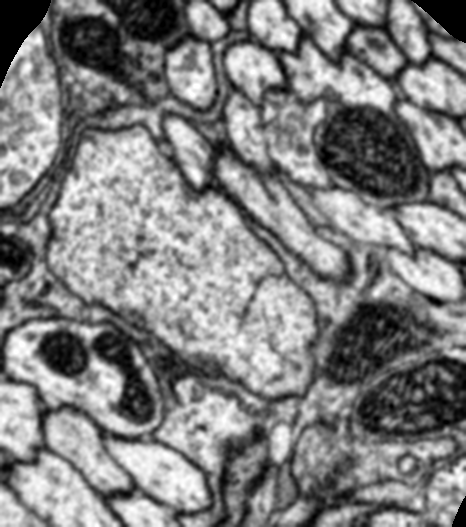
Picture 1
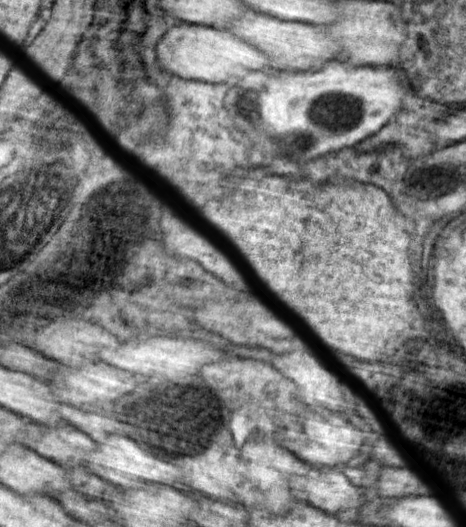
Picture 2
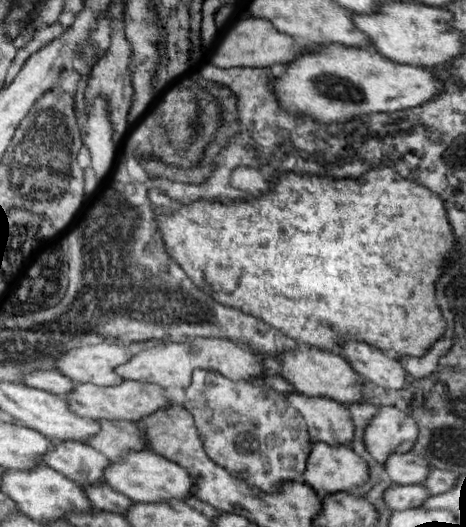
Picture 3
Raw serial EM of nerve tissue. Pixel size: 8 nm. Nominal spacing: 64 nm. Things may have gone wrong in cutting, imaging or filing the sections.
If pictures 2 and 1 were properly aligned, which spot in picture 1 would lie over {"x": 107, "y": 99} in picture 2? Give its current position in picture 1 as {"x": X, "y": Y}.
{"x": 250, "y": 473}

